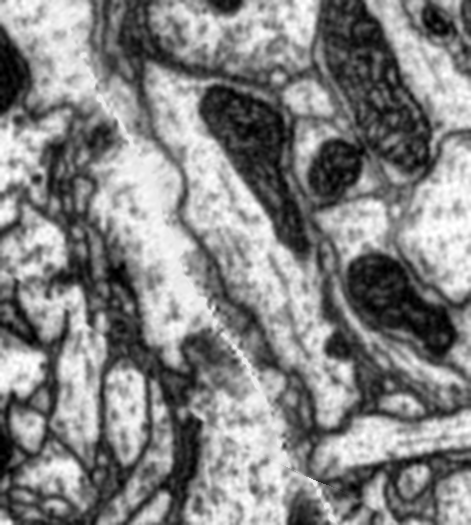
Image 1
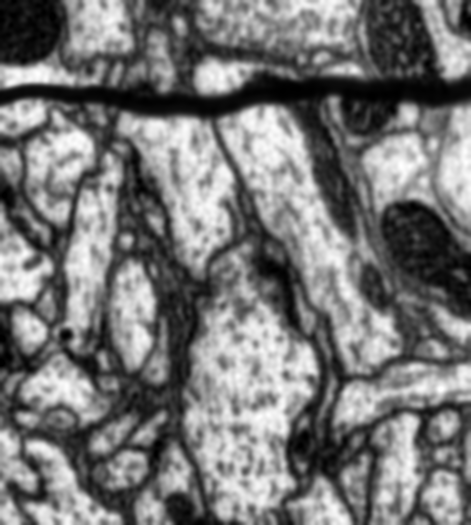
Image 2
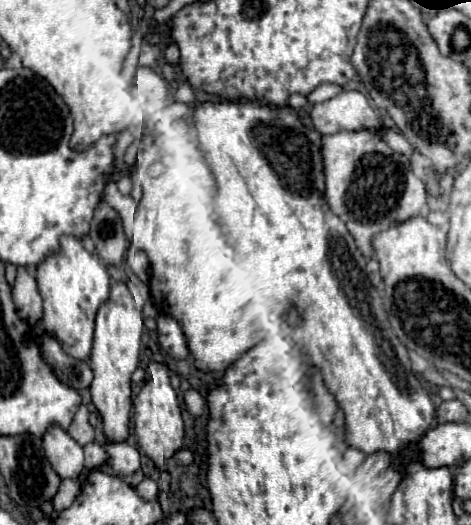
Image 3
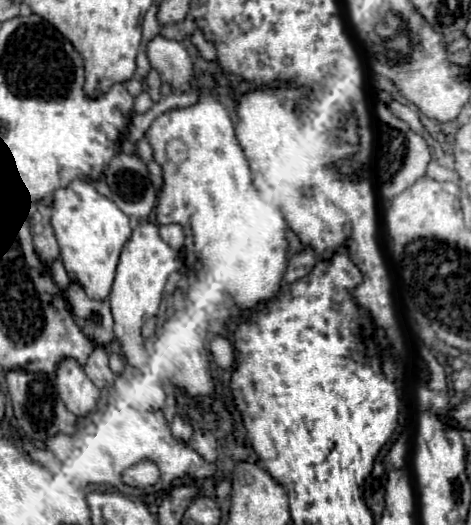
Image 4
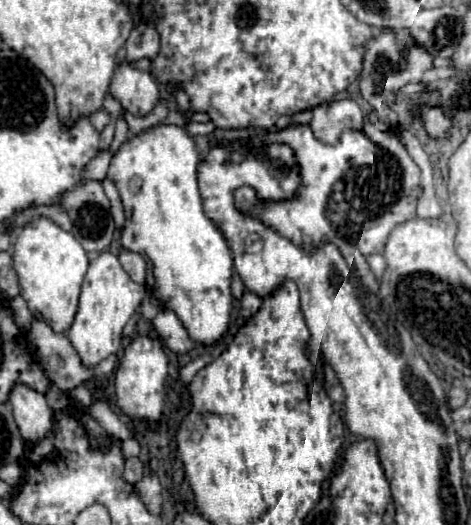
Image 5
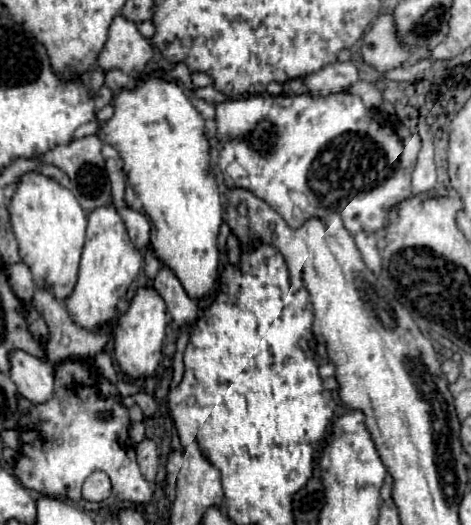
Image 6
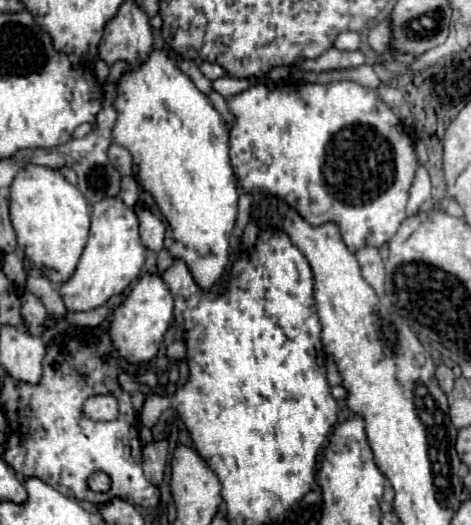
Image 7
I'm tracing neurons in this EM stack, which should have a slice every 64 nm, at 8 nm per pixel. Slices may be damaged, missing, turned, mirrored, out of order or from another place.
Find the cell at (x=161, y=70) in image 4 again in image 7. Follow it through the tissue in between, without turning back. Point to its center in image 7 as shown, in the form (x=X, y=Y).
(x=127, y=37)

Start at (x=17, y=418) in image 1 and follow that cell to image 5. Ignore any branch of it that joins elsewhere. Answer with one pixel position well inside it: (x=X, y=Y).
(x=31, y=413)

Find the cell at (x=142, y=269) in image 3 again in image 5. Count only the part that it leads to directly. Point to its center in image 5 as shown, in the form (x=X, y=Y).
(x=136, y=266)

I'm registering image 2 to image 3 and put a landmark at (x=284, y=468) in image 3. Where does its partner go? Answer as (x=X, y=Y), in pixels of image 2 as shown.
(x=253, y=365)

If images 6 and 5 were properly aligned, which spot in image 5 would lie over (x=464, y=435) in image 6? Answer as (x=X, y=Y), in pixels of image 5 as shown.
(x=467, y=462)

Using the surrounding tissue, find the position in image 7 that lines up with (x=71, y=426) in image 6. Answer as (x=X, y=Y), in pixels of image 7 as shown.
(x=68, y=417)

